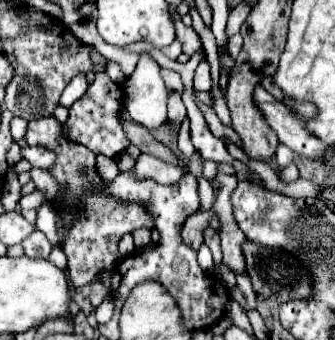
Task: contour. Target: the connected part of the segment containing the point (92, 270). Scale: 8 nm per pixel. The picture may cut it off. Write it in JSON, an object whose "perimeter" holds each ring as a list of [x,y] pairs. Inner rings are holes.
{"perimeter":[[[42,118],[28,122],[28,130],[24,140],[28,146],[42,146],[46,150],[52,150],[56,154],[56,164],[48,170],[58,186],[60,196],[52,202],[52,208],[56,212],[76,212],[72,216],[72,224],[68,228],[68,234],[62,240],[62,250],[68,258],[68,276],[72,280],[74,288],[82,288],[90,284],[102,270],[112,270],[118,256],[118,242],[124,234],[130,234],[134,228],[154,228],[152,214],[142,204],[126,204],[118,198],[110,196],[108,192],[98,190],[100,176],[96,172],[96,154],[92,154],[84,146],[76,146],[74,142],[68,142],[62,134],[62,124],[56,122],[56,118]],[[82,176],[90,178],[90,184],[86,188],[86,182]]]}

